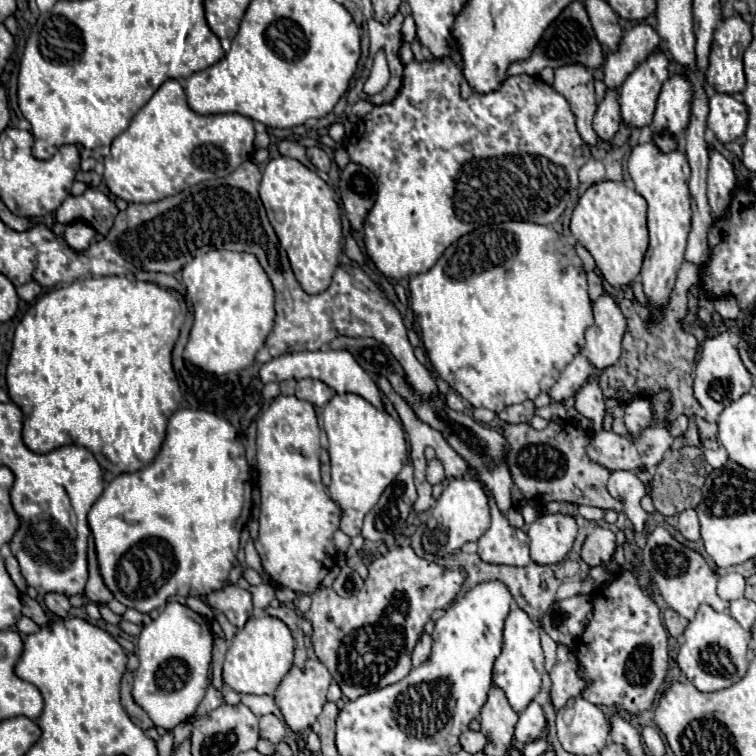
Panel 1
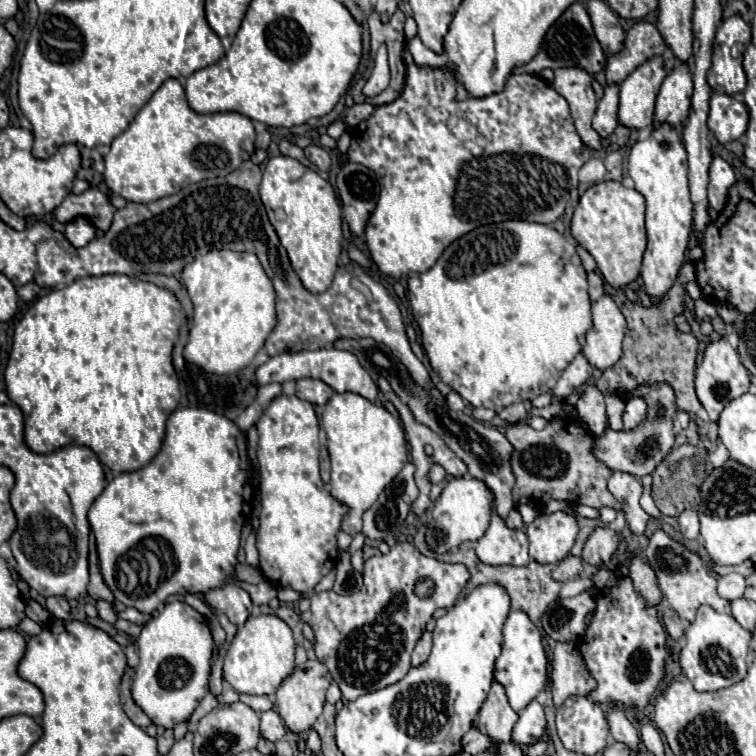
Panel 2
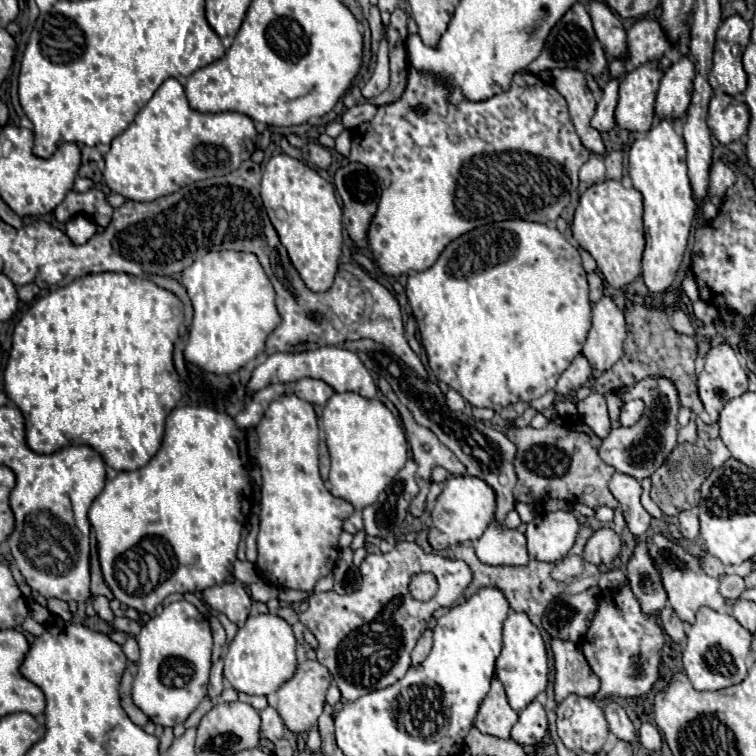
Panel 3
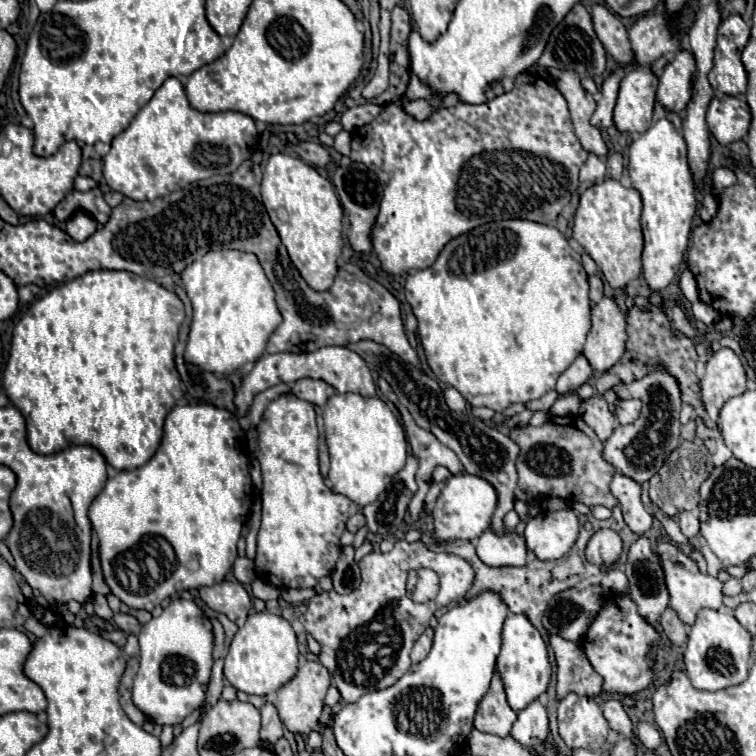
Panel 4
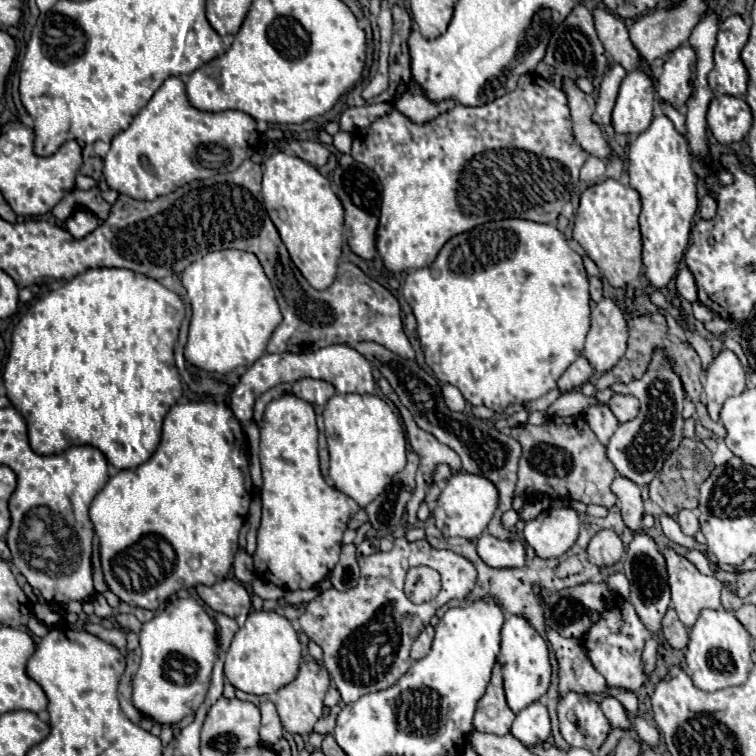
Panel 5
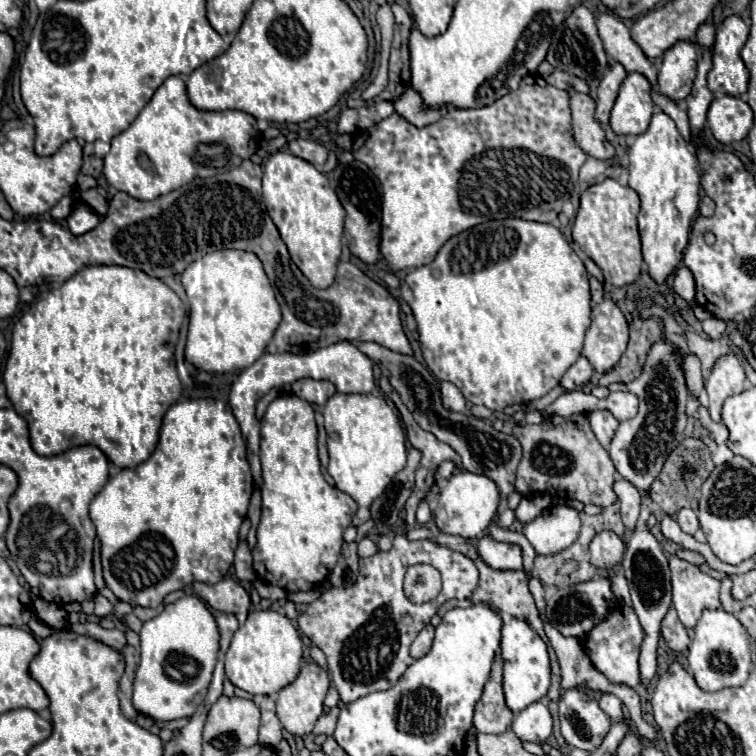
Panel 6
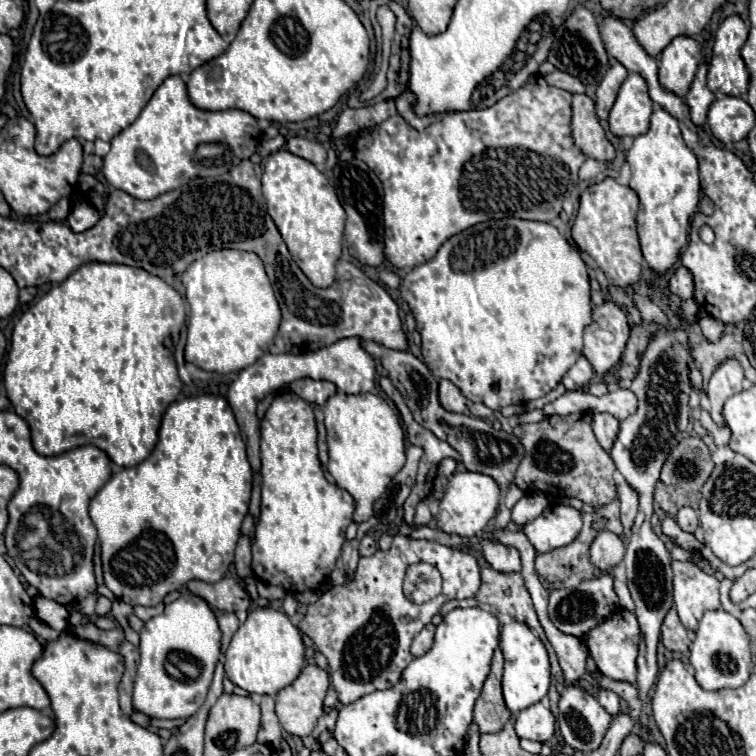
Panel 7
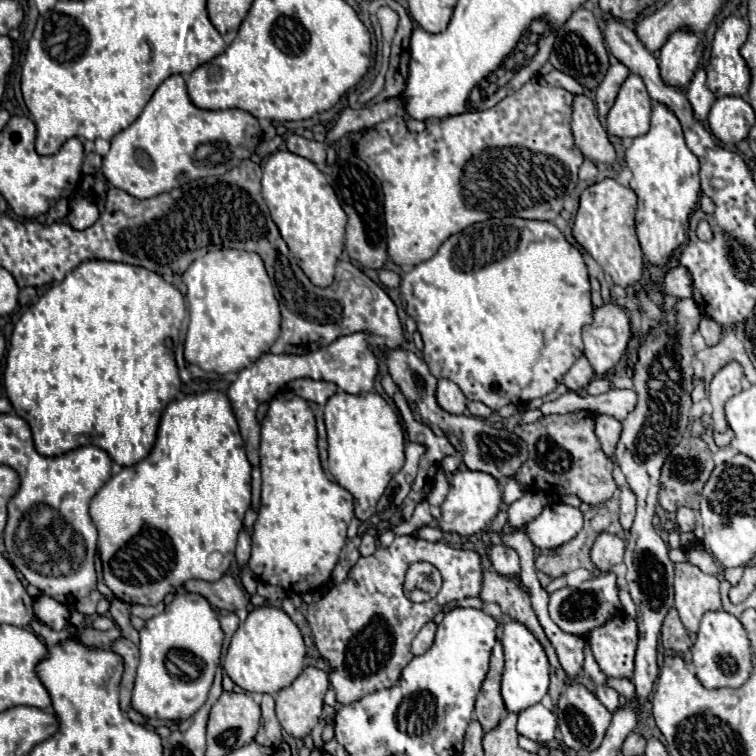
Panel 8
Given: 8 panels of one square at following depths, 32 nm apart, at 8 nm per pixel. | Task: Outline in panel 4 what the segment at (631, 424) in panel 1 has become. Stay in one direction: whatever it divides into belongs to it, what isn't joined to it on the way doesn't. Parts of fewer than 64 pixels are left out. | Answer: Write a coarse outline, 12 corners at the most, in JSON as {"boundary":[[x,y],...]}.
{"boundary":[[640,400],[616,402],[616,418],[620,424],[630,424],[640,414]]}

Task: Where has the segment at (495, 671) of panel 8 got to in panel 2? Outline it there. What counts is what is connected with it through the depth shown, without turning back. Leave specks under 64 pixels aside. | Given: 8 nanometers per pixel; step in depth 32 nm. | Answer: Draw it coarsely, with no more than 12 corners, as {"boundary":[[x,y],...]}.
{"boundary":[[494,682],[476,728],[494,742],[510,742],[518,714]]}

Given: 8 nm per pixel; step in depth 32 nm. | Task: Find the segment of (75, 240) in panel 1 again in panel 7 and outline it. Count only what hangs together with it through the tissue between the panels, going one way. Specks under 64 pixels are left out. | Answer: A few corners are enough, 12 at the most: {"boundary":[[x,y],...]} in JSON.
{"boundary":[[76,196],[66,222],[84,232],[100,220],[100,212]]}

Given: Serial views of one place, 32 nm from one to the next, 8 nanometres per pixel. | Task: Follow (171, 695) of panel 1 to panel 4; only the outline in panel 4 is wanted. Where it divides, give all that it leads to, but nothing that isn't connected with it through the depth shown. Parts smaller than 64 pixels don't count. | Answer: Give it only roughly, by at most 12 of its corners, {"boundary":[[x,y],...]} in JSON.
{"boundary":[[174,600],[142,626],[132,700],[176,726],[204,702],[212,622]]}

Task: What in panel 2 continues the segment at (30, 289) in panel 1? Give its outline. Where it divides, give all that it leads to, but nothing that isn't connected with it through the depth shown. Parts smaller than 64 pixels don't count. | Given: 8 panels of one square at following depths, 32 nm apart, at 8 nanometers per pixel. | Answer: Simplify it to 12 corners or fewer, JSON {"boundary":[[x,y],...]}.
{"boundary":[[36,282],[18,288],[24,302],[32,302],[40,288]]}

